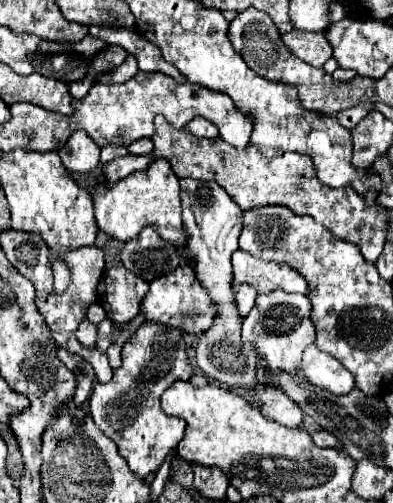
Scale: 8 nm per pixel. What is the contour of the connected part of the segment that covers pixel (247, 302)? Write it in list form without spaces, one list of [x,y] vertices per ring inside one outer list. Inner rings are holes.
[[[242,284],[236,288],[236,298],[238,298],[238,310],[242,316],[248,314],[248,310],[254,306],[254,298],[256,298],[256,290],[252,290],[250,284]]]

